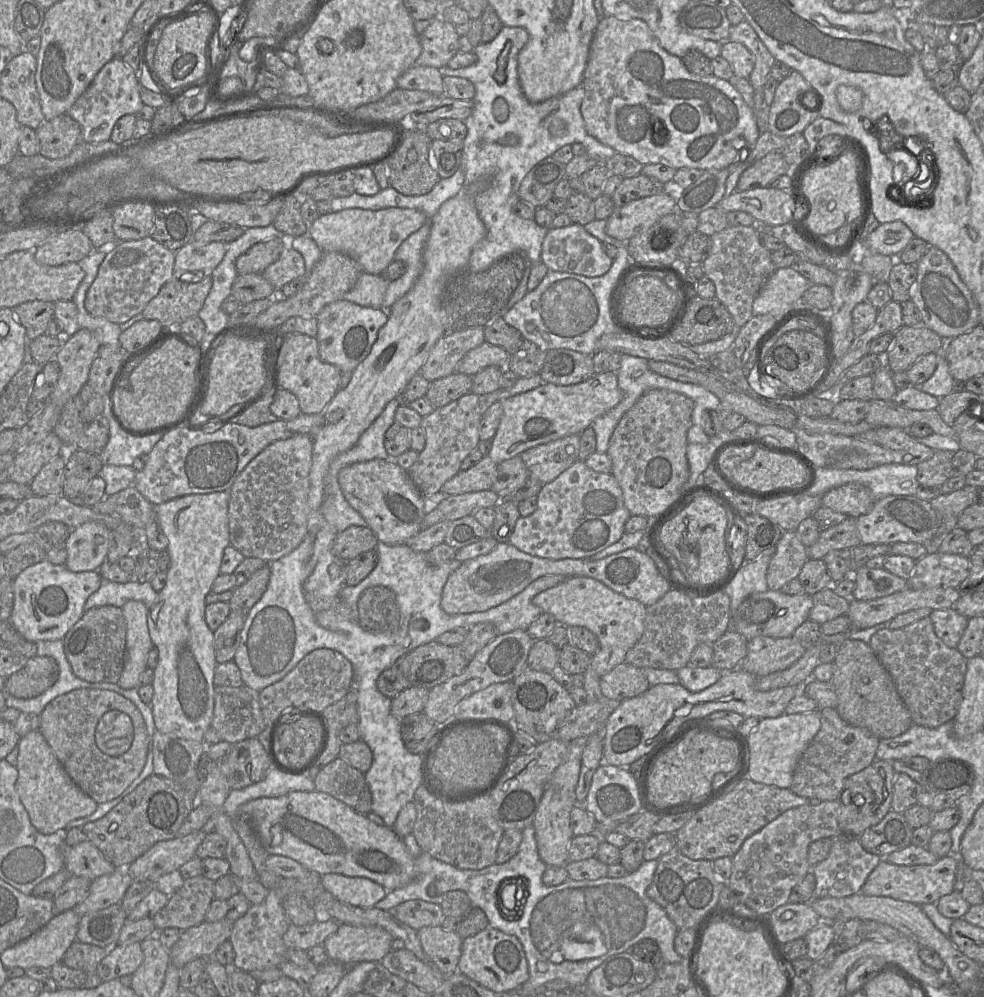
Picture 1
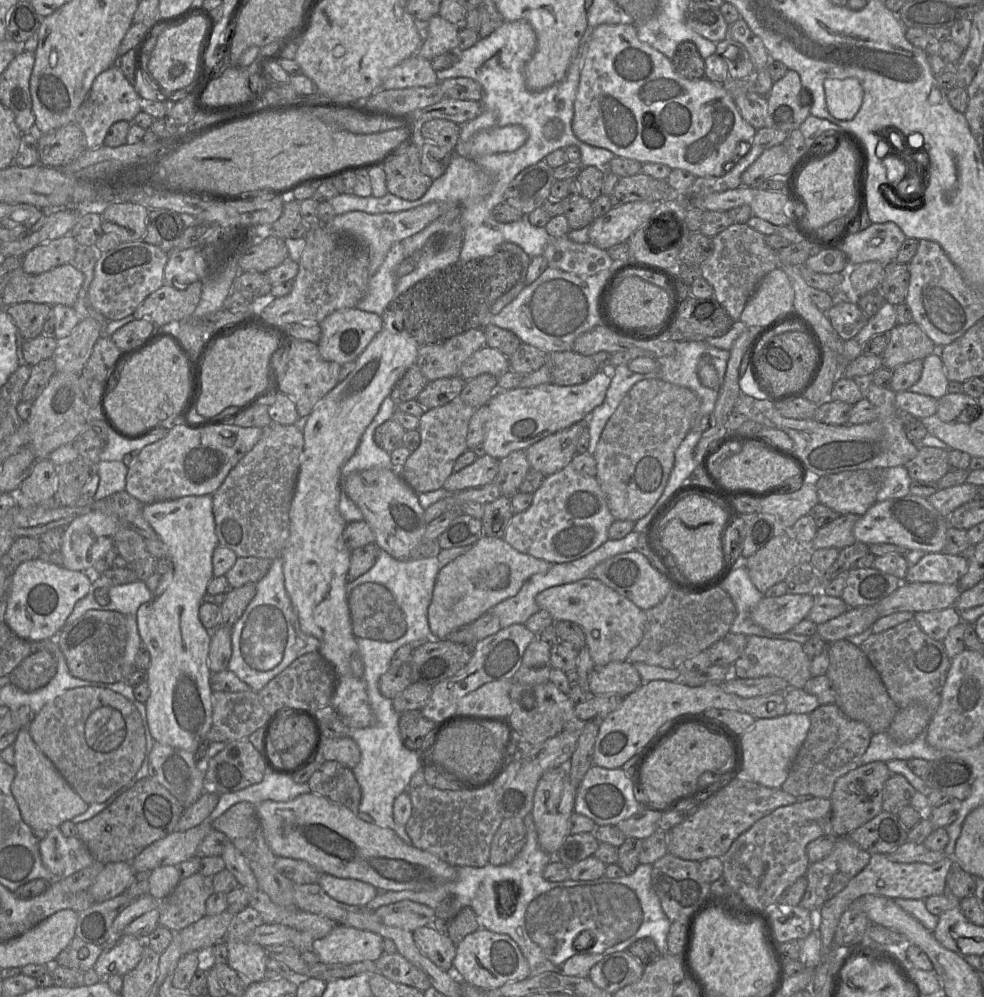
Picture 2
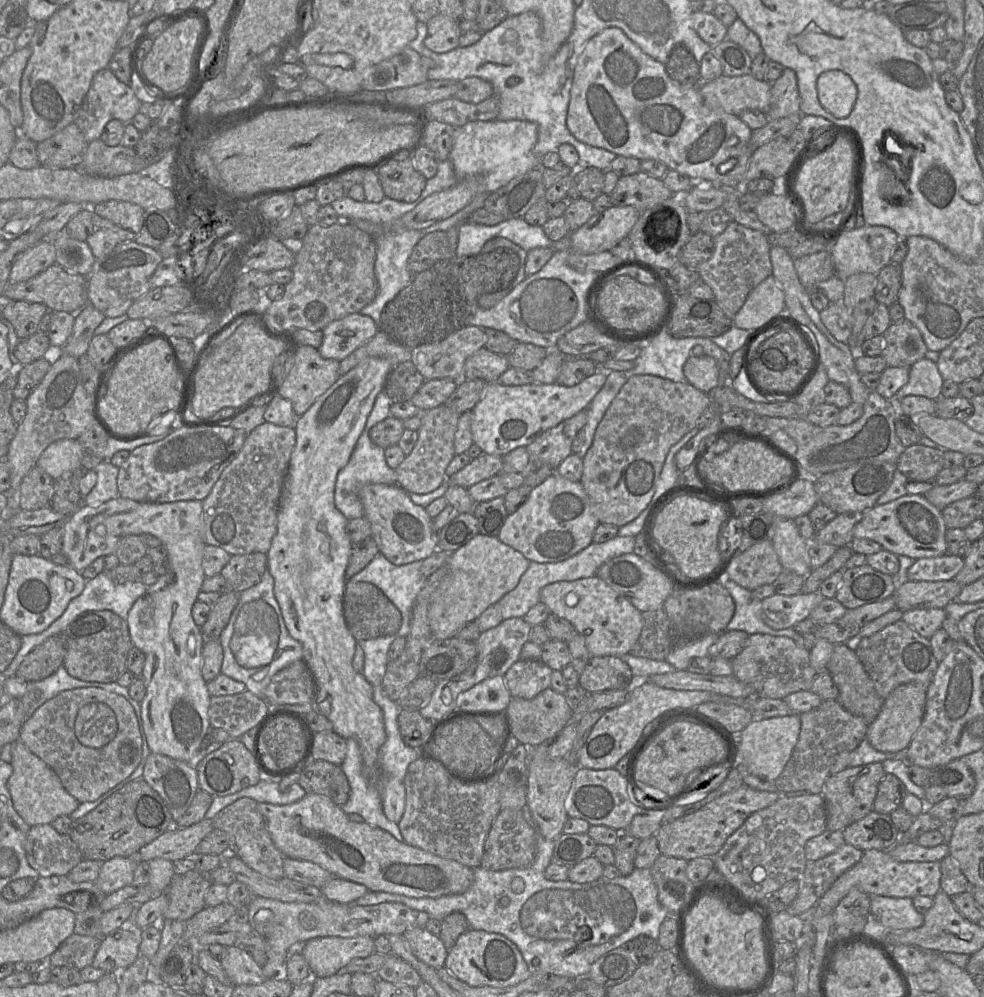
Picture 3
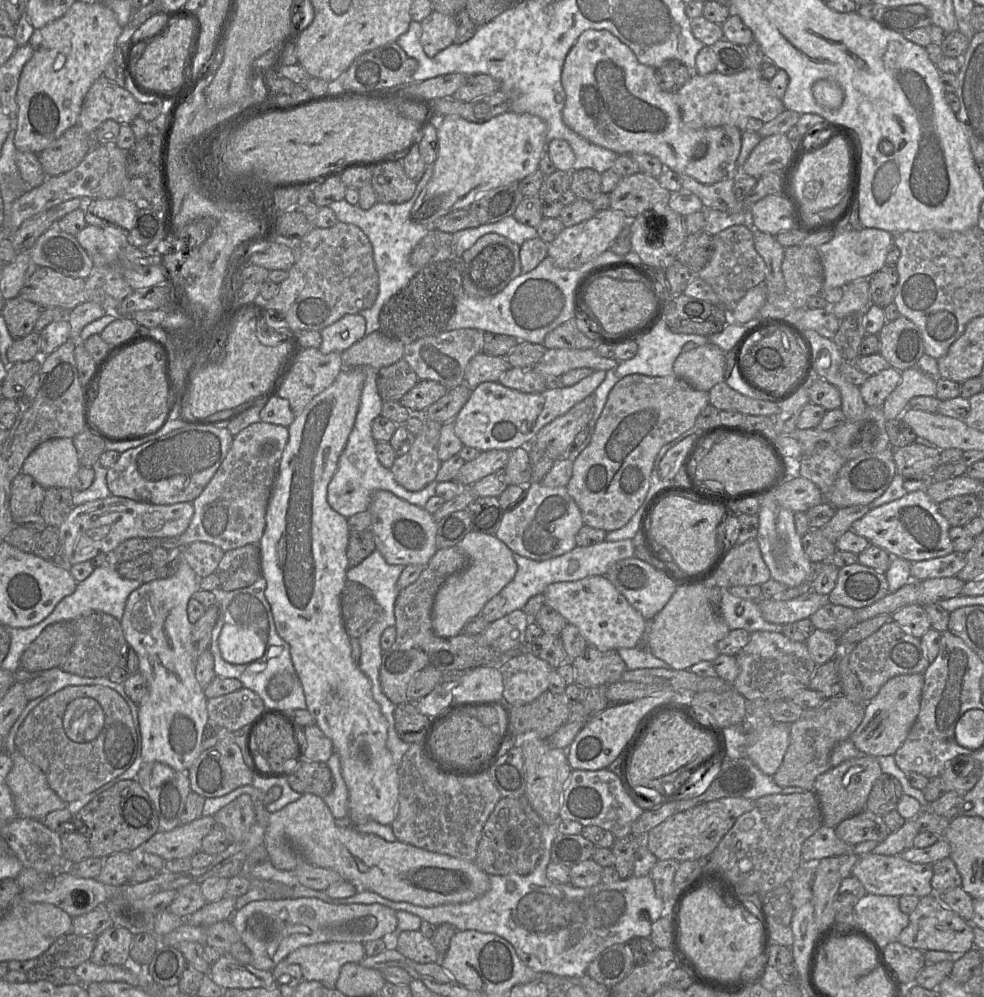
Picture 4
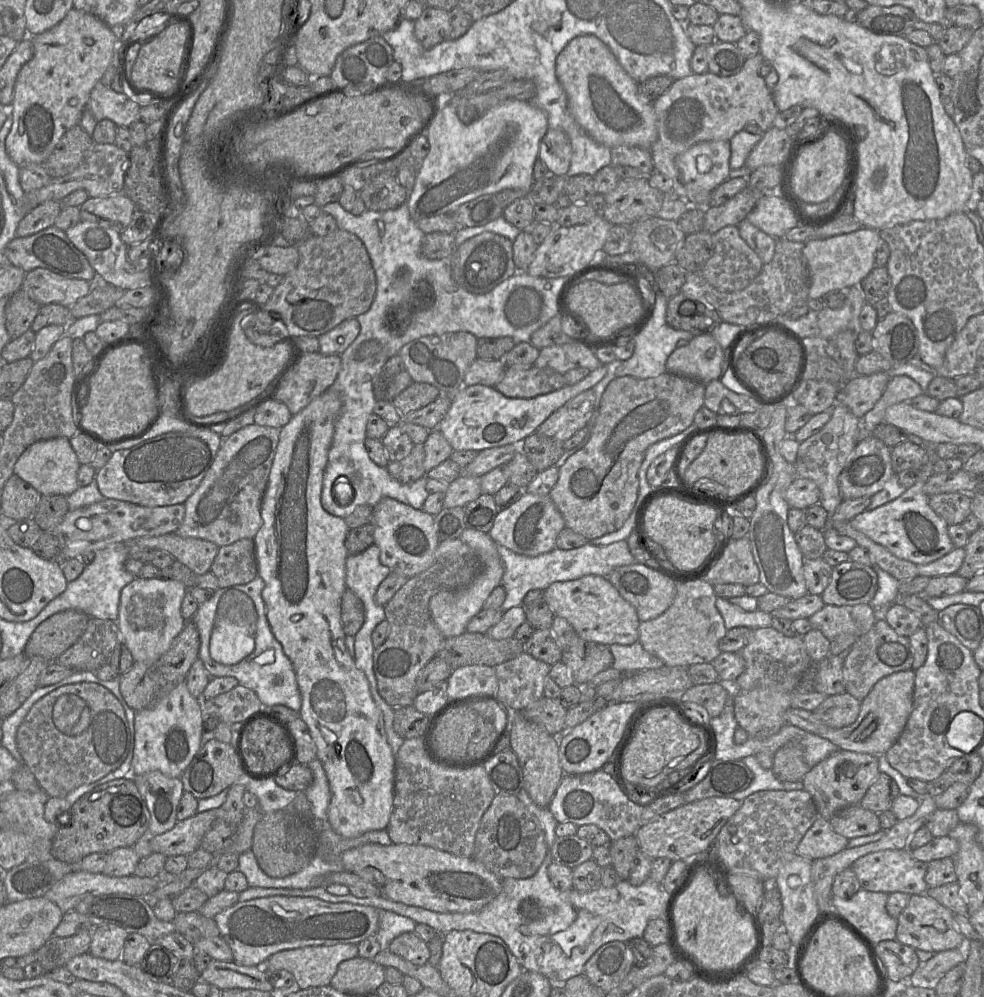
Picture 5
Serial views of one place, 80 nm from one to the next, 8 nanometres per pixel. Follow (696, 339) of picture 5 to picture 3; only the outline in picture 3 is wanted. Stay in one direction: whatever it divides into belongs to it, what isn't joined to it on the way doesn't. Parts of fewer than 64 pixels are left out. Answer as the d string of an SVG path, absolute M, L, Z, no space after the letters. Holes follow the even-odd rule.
M691 351L691 356L683 366L683 373L686 377L686 381L690 385L704 393L710 392L710 390L719 384L719 368L717 366L717 362L709 355L694 356Z

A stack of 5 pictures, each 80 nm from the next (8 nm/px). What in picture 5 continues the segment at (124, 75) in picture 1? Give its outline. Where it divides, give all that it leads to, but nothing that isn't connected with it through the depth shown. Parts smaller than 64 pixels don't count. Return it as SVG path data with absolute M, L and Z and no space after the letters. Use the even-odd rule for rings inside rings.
M98 82L90 93L86 108L95 119L109 119L118 127L129 127L140 120L141 105L126 92L116 92Z

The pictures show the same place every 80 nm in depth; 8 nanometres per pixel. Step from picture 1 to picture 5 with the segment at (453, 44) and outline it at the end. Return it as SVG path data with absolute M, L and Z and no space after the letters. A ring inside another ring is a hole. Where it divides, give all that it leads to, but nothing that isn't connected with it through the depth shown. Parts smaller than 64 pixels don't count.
M426 6L421 16L415 21L414 35L423 48L428 50L449 40L451 30L447 11Z

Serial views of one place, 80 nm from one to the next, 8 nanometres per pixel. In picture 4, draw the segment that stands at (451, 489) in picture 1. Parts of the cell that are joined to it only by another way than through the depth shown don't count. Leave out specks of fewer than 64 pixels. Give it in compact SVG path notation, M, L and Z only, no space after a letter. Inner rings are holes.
M488 450L469 462L465 462L453 481L462 486L472 486L478 480L501 468L505 468L509 459L508 450Z

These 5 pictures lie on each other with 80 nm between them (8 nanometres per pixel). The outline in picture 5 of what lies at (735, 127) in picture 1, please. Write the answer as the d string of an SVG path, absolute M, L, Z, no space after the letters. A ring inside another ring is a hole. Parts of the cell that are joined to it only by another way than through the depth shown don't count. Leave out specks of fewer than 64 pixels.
M590 34L573 38L558 55L555 69L557 79L566 93L570 114L591 138L609 148L633 146L650 150L657 139L654 99L641 92L639 83L623 69L603 41ZM706 141L693 145L676 157L682 182L690 194L711 194L730 178L729 141Z

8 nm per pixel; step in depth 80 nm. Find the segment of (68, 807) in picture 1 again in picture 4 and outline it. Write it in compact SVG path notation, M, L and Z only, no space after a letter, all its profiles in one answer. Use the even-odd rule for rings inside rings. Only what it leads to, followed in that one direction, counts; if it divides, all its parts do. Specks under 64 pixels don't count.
M18 750L10 756L13 766L6 783L18 817L43 821L48 813L67 807L67 803L51 789L39 767Z

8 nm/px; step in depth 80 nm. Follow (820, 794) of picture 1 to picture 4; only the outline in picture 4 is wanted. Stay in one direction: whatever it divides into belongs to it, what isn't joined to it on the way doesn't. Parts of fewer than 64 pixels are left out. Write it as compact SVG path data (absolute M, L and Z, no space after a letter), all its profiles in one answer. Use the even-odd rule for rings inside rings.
M840 694L825 698L816 708L803 710L800 718L790 724L790 741L783 761L773 775L781 787L798 786L813 791L816 778L828 771L830 754L840 742L850 740L864 717L864 705L850 701Z

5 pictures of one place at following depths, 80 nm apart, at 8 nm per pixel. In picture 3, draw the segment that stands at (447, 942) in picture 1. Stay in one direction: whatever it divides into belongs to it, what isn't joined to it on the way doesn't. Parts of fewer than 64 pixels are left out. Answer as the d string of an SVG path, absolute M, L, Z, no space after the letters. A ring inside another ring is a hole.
M413 927L402 935L419 960L436 969L444 967L448 948L438 935L432 934L425 927Z

